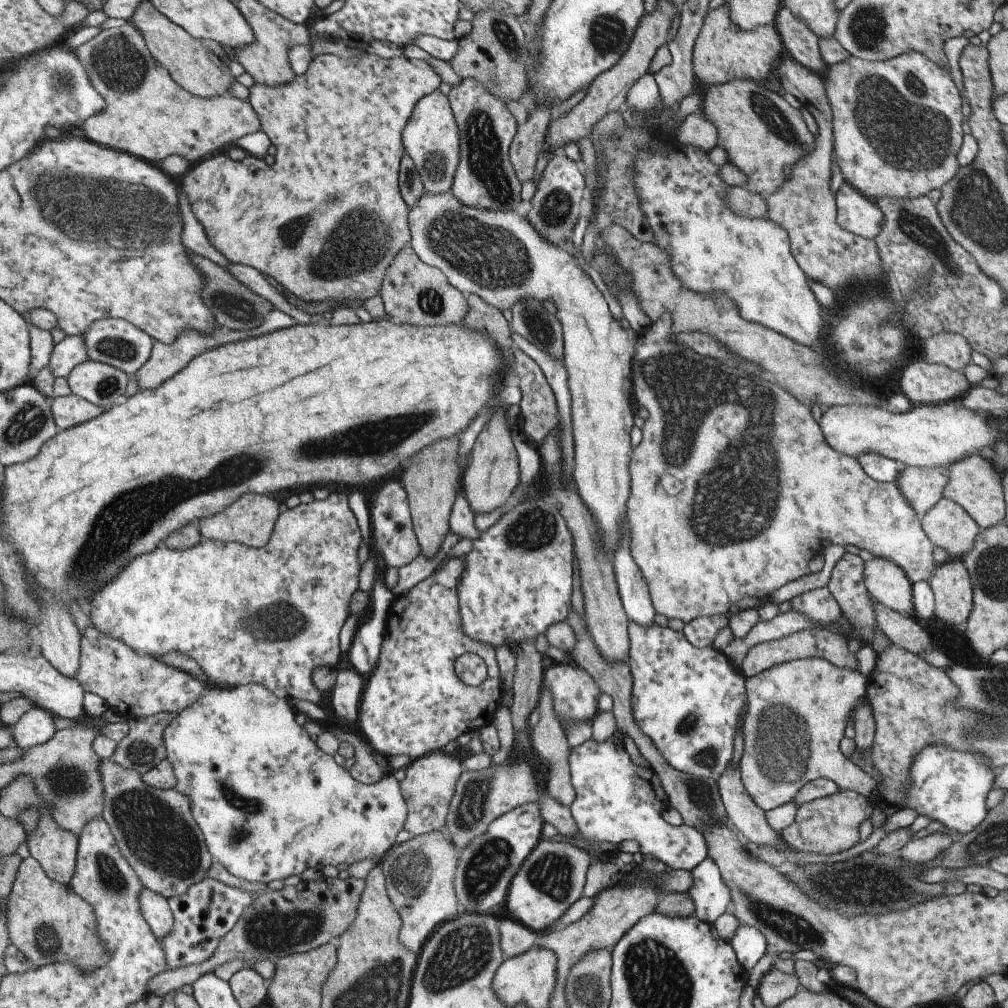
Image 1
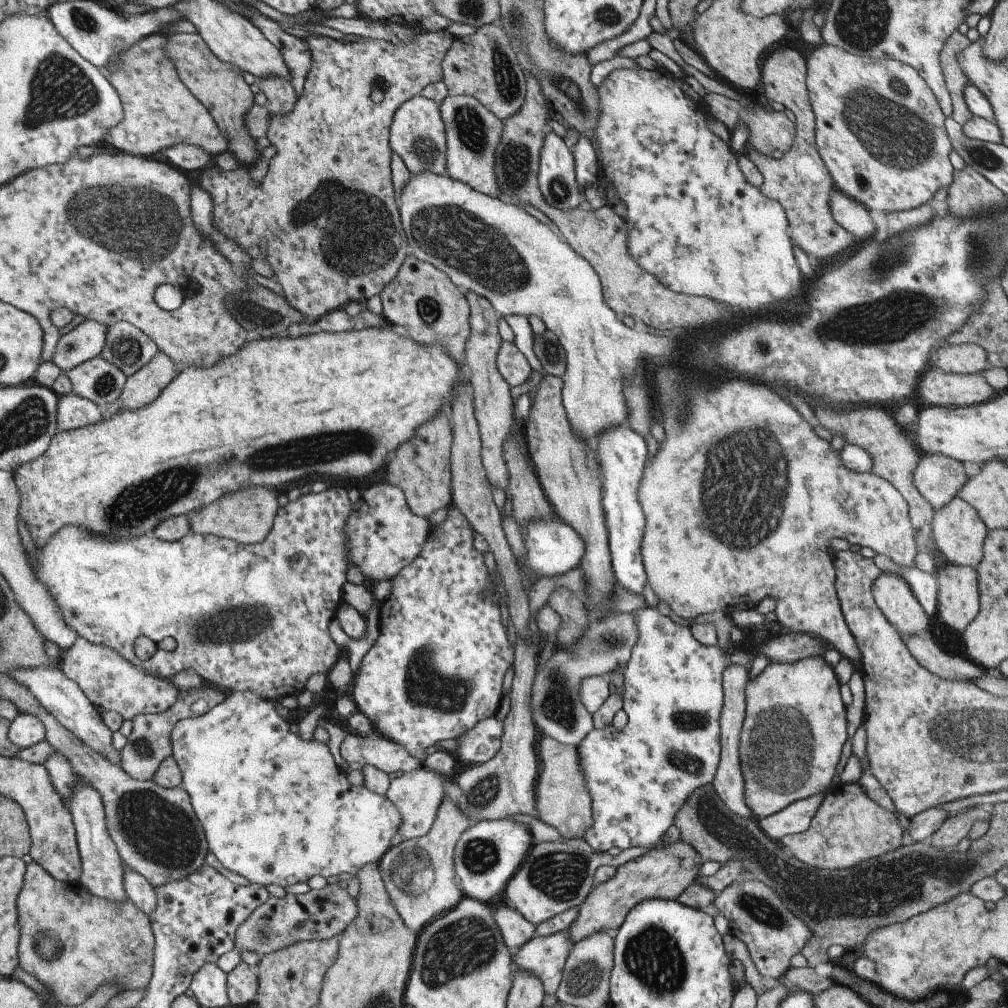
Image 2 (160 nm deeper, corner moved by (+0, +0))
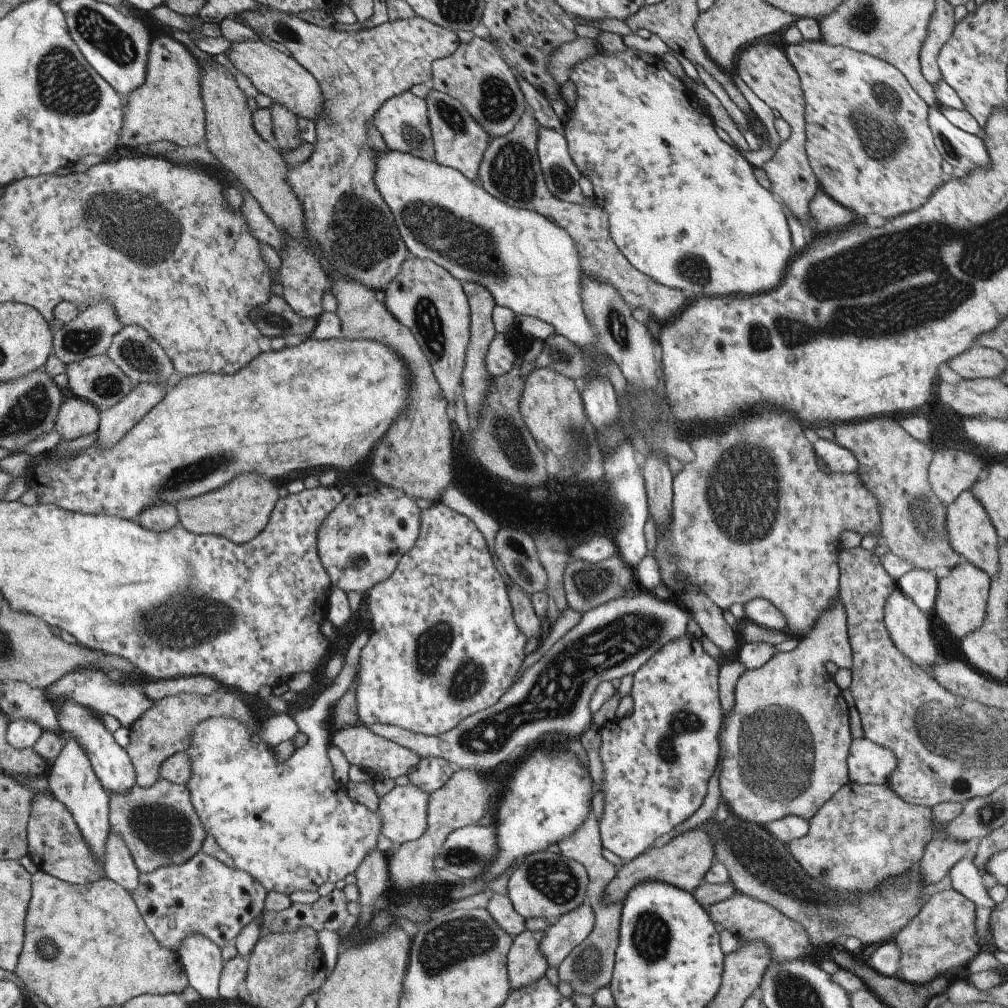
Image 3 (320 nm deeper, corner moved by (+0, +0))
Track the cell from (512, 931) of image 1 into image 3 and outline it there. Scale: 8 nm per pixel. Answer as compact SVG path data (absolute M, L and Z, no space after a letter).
M492 894L485 908L489 916L499 925L499 928L510 937L514 937L525 930L524 918L515 912L506 894Z

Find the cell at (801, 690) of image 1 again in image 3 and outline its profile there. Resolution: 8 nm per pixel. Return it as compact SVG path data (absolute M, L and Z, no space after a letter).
M837 592L832 605L827 605L827 608L824 608L824 611L818 614L818 619L814 620L812 627L798 641L795 650L775 653L773 654L773 658L767 660L767 662L754 669L745 669L739 675L734 686L732 708L725 716L722 716L720 722L720 729L718 730L718 761L716 762L716 765L719 766L718 789L720 798L731 814L741 820L758 824L760 827L791 815L808 821L821 808L822 804L825 804L835 792L845 783L849 782L846 756L852 740L849 737L849 722L847 721L848 706L834 680L823 667L823 663L827 661L835 662L835 664L841 662L843 666L849 666L852 660L849 645L846 633L846 614Z

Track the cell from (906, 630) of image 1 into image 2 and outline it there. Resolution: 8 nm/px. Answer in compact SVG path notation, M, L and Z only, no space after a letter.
M925 634L903 637L907 650L914 659L931 674L950 681L969 681L983 676L988 671L971 661L943 653Z

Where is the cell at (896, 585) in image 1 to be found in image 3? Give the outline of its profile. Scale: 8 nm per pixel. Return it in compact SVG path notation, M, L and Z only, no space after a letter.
M897 588L887 597L883 605L883 620L890 639L896 646L896 649L907 660L912 661L918 667L931 675L931 668L937 661L941 660L931 637L929 637L928 615L922 613L911 599L908 599Z

